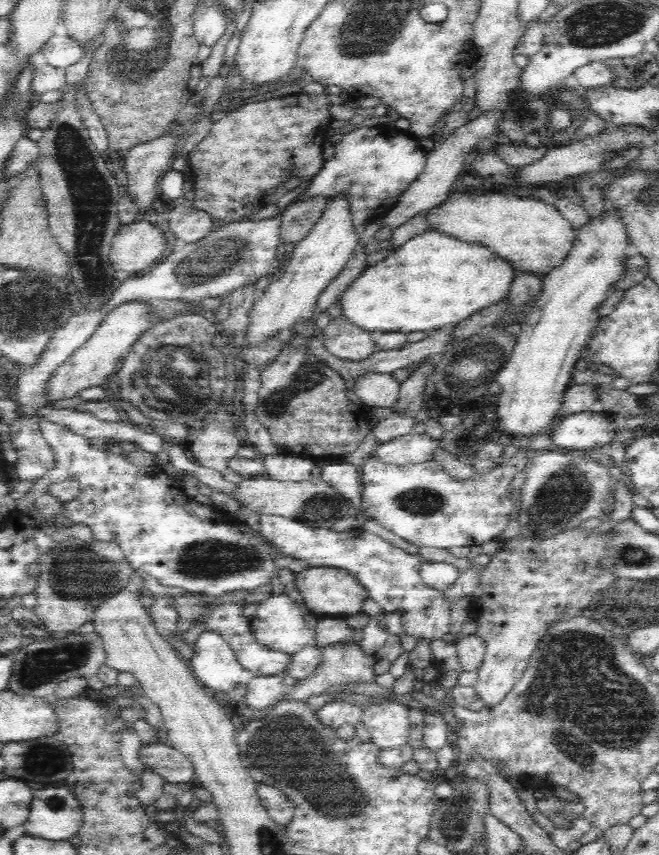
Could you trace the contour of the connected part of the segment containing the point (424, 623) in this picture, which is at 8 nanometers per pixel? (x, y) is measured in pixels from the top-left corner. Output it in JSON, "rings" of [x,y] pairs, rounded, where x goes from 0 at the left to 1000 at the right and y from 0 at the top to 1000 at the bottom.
{"rings":[[[393,601],[393,622],[429,646],[443,653],[467,657],[470,663],[507,663],[528,668],[554,688],[557,698],[574,704],[580,715],[607,718],[610,732],[615,739],[627,745],[648,749],[669,746],[681,739],[684,730],[683,705],[672,698],[672,692],[649,688],[639,677],[636,667],[640,656],[633,649],[625,649],[604,639],[595,639],[592,634],[574,625],[564,625],[546,618],[531,621],[510,622],[492,616],[470,616],[463,612],[449,611],[428,604]]]}

